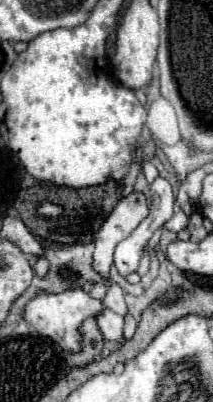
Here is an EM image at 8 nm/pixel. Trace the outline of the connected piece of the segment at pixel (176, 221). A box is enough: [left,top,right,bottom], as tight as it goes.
[165,209,189,233]

